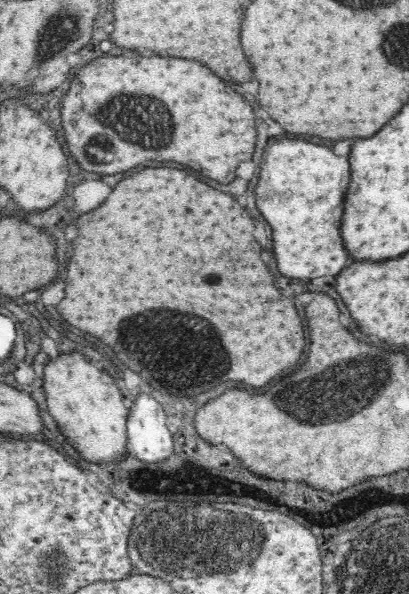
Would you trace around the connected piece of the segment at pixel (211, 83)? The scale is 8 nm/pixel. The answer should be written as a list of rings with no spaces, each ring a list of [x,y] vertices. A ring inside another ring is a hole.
[[[101,54],[101,58],[91,59],[76,72],[70,82],[67,94],[60,99],[62,114],[62,127],[65,133],[67,146],[83,168],[93,170],[93,172],[105,172],[105,174],[117,174],[135,168],[137,164],[143,164],[145,160],[173,160],[173,162],[183,162],[191,166],[193,170],[203,172],[205,176],[211,176],[219,182],[231,182],[235,178],[235,168],[243,160],[251,160],[255,152],[255,140],[257,140],[257,120],[255,120],[255,110],[251,102],[247,102],[241,94],[237,94],[229,82],[221,80],[209,66],[205,66],[199,60],[187,60],[187,58],[167,58],[167,56],[137,56],[137,58],[127,58],[127,56],[113,56],[113,54]]]

